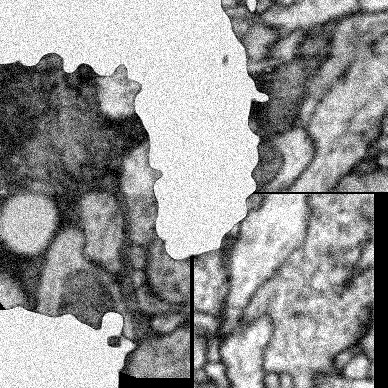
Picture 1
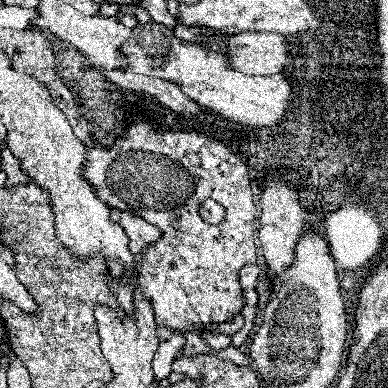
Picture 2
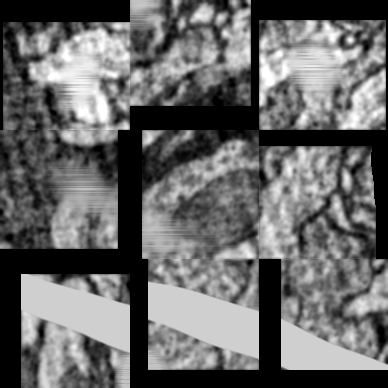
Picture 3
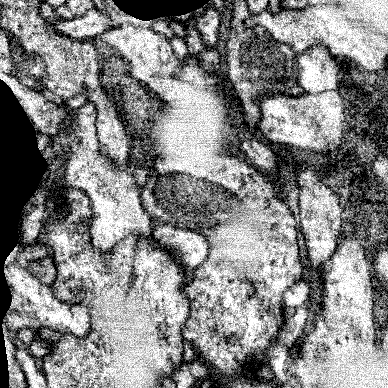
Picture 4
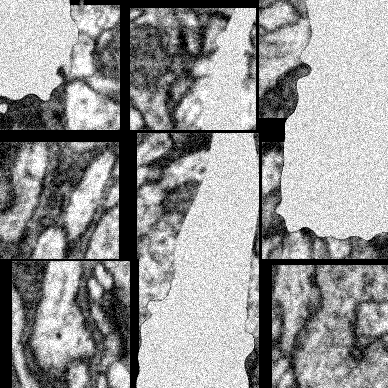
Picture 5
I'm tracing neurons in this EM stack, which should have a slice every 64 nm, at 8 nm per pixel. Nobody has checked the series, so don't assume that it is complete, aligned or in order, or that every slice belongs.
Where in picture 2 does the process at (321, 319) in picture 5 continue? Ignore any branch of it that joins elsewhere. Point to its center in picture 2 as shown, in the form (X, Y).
(59, 346)

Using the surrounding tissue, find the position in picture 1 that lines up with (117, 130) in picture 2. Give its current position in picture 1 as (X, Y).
(269, 117)

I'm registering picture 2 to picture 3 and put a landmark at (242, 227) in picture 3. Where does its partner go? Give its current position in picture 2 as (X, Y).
(135, 204)

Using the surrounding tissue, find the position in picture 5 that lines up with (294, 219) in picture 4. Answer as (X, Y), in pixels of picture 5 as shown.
(101, 216)

